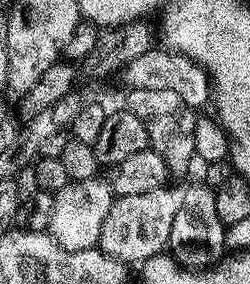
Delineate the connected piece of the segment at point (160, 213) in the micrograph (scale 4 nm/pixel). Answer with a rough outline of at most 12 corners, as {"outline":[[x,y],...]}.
{"outline":[[160,191],[117,196],[100,251],[125,266],[170,247]]}

